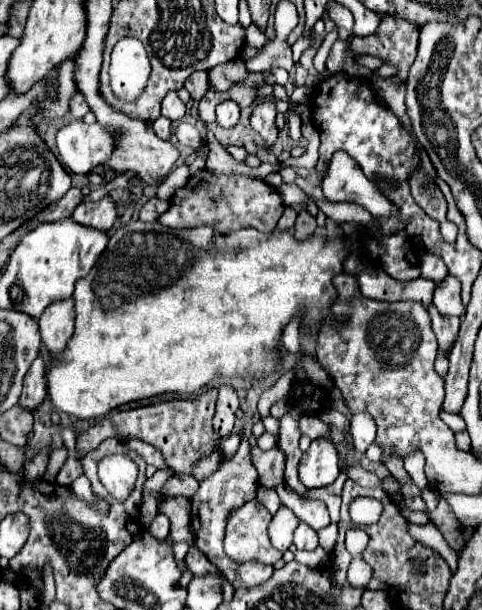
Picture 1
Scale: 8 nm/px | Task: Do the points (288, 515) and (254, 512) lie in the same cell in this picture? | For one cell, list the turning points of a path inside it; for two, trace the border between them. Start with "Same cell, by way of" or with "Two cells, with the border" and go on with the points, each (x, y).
Two cells, with the border (272, 515), (270, 525), (268, 526), (268, 536), (270, 542), (272, 543), (272, 546), (282, 553)

